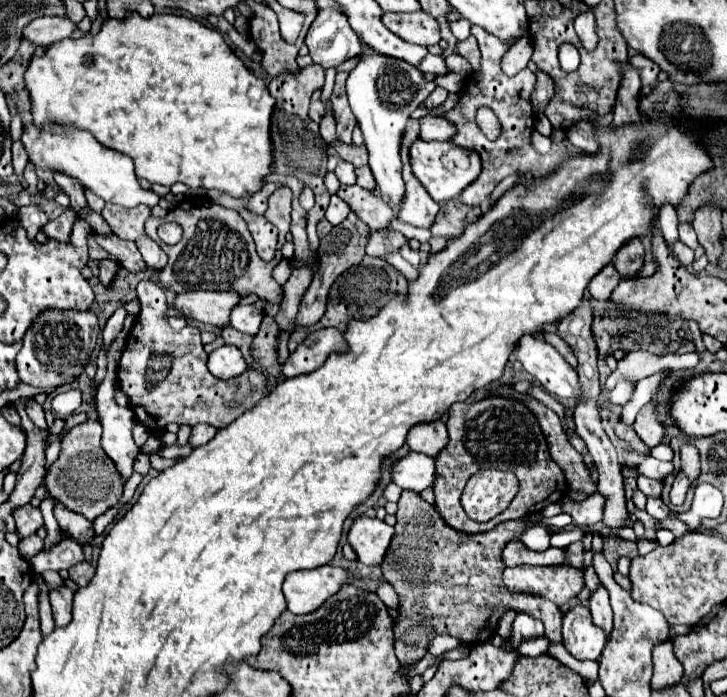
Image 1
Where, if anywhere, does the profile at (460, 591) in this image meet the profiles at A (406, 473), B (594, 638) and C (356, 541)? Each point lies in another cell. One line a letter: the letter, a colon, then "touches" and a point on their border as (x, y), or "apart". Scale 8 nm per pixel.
A: touches (411, 490)
B: touches (561, 628)
C: touches (389, 546)

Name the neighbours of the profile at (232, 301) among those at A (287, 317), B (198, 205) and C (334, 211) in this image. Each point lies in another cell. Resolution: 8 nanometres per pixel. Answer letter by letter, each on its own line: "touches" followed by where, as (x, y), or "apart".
A: apart
B: touches (211, 289)
C: apart

